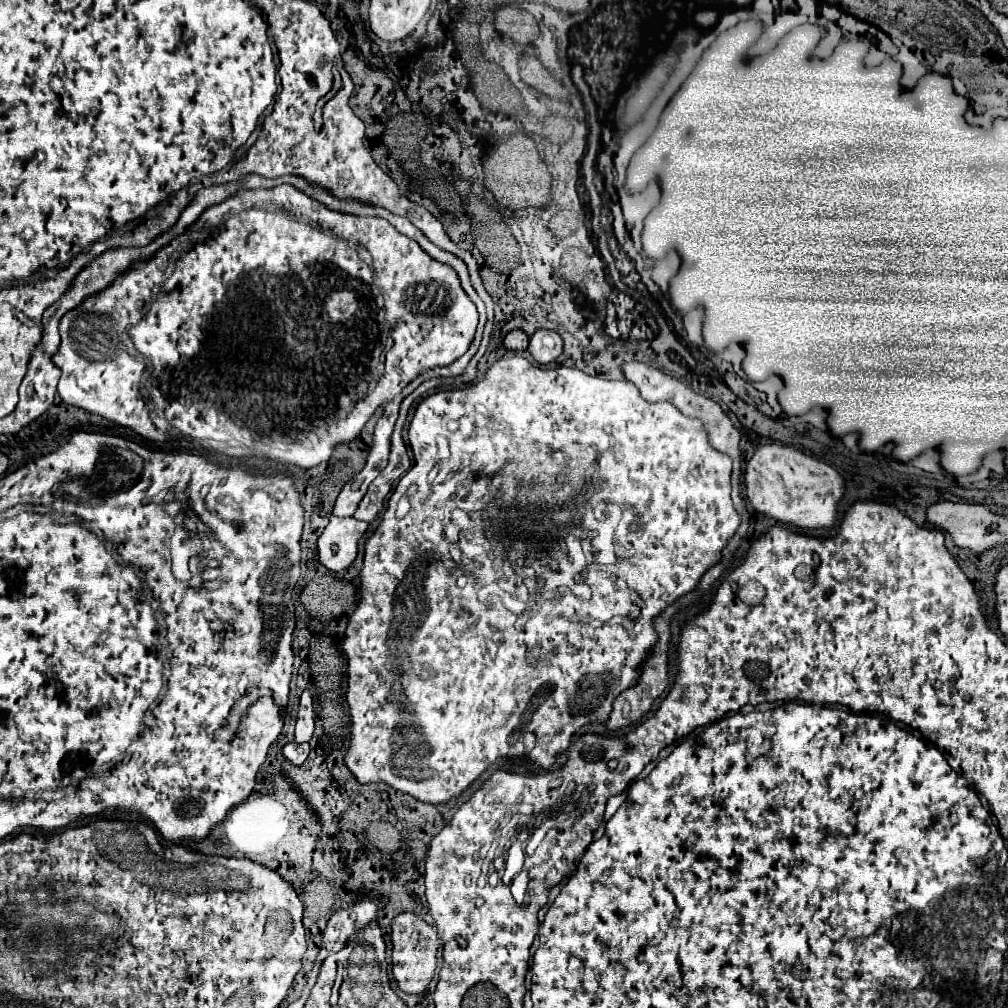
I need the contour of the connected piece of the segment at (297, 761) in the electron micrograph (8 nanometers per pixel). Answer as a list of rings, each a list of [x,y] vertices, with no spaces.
[[[287,743],[283,747],[283,757],[291,763],[291,765],[303,765],[303,761],[307,759],[309,755],[309,743]]]

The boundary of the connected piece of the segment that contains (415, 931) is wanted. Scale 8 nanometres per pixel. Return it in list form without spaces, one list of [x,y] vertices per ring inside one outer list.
[[[415,913],[397,915],[391,929],[393,929],[391,931],[391,943],[393,943],[391,959],[393,959],[393,977],[397,981],[397,987],[409,995],[423,993],[437,967],[437,949],[439,949],[437,933],[431,925],[427,925]]]

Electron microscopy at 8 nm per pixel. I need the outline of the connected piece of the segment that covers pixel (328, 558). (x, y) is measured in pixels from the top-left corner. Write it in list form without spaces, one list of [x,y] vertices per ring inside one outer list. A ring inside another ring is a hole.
[[[331,515],[329,525],[317,539],[319,563],[333,573],[347,569],[357,557],[357,543],[367,531],[367,527],[367,523],[353,517],[341,519]]]

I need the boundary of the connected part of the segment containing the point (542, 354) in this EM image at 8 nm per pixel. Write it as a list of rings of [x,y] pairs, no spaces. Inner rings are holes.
[[[539,329],[531,337],[527,351],[533,355],[533,359],[539,365],[547,365],[561,355],[561,349],[563,349],[563,339],[555,331]]]

